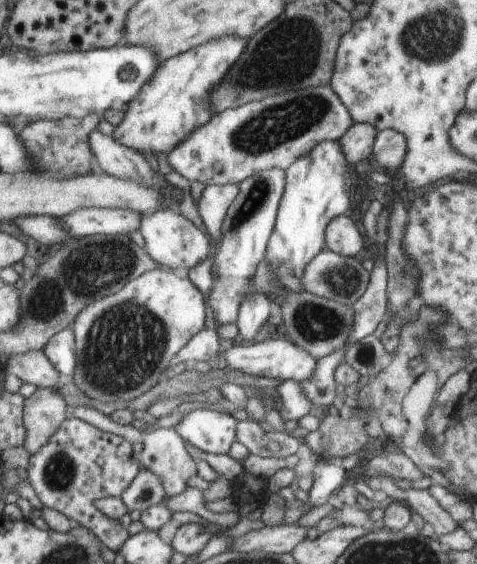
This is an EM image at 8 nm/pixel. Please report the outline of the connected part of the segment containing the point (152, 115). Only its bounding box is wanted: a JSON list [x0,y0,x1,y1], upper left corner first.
[111,36,243,155]

